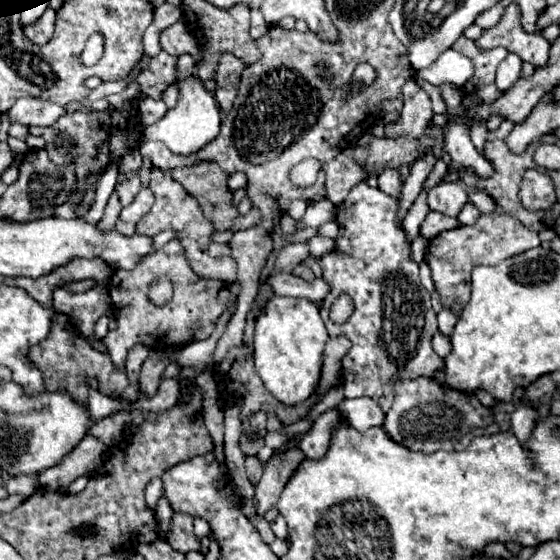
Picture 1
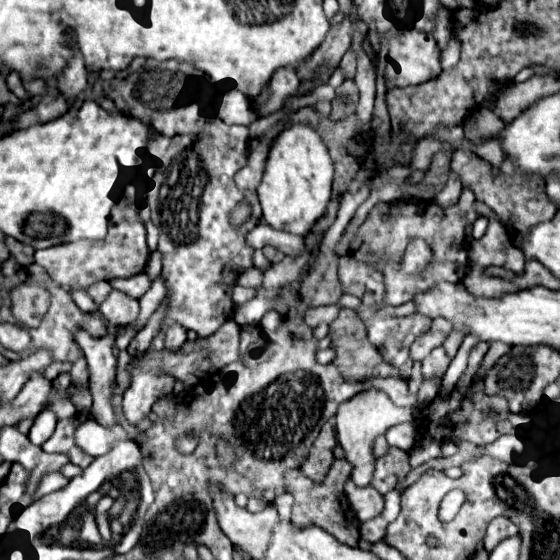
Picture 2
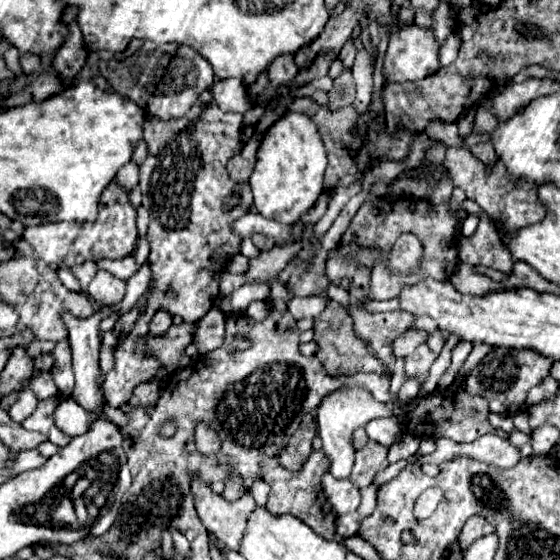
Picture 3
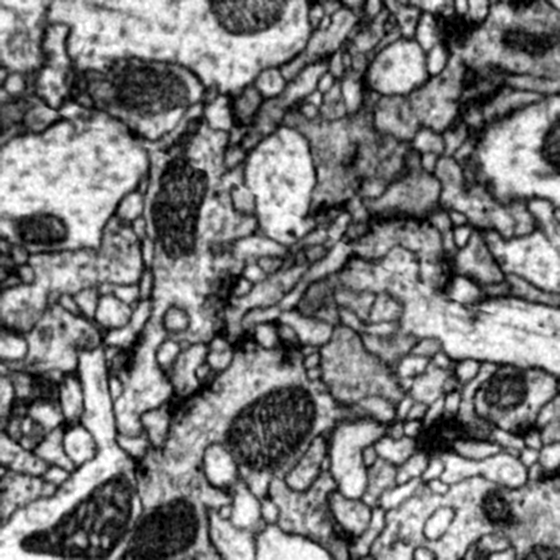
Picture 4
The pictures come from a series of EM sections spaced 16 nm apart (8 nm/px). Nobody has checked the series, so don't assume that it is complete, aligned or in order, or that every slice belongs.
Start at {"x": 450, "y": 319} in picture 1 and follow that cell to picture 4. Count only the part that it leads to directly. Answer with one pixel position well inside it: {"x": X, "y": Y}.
{"x": 130, "y": 211}

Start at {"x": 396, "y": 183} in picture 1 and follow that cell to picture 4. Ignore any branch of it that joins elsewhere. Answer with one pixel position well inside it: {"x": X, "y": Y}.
{"x": 167, "y": 353}

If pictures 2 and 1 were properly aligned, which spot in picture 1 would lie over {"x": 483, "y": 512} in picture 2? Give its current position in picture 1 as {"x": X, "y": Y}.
{"x": 60, "y": 47}

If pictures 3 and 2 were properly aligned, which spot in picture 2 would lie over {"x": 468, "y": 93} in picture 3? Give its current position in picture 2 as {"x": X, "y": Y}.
{"x": 471, "y": 94}

